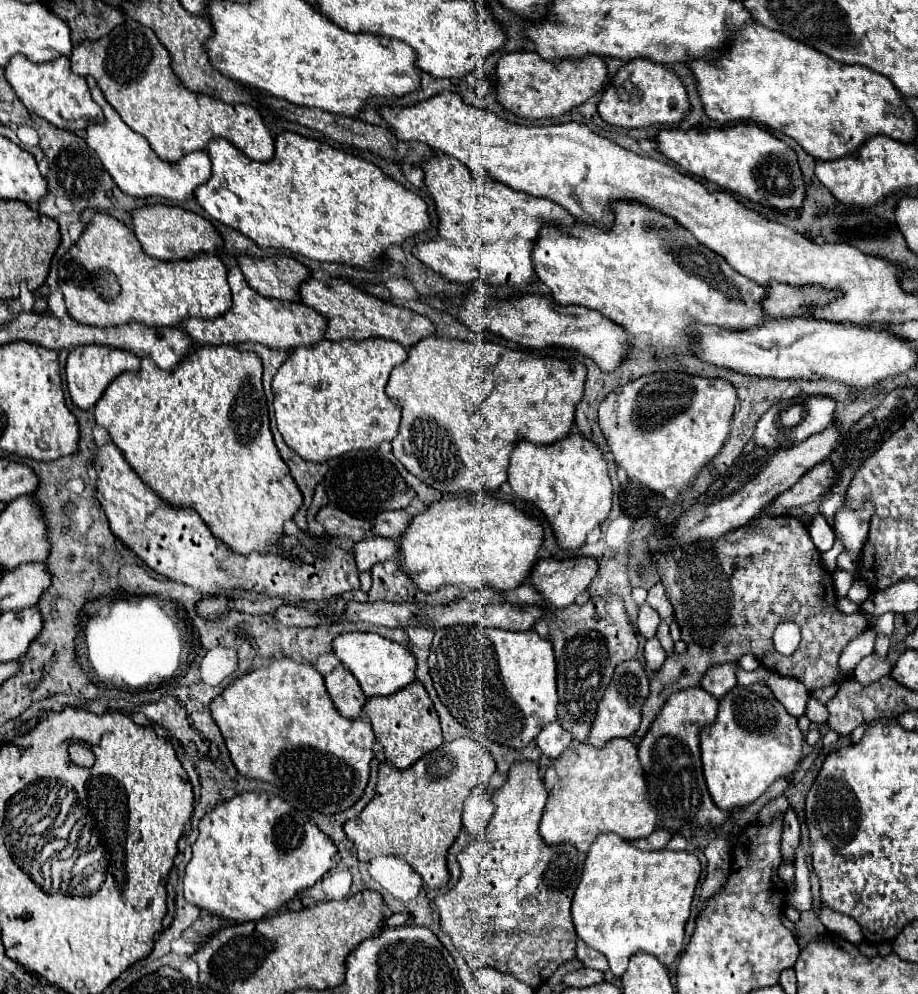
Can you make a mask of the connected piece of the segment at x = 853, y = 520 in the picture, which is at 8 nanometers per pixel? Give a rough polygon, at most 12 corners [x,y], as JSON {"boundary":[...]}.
{"boundary":[[870,503],[860,511],[842,507],[834,535],[846,553],[864,547]]}

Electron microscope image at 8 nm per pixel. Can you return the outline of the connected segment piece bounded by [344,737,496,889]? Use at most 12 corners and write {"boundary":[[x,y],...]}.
{"boundary":[[460,737],[378,767],[344,831],[360,861],[402,857],[438,889],[462,803],[496,763]]}

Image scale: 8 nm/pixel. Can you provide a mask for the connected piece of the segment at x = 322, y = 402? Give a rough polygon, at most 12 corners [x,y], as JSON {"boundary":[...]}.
{"boundary":[[320,341],[272,381],[288,447],[310,463],[392,441],[384,387],[406,349]]}

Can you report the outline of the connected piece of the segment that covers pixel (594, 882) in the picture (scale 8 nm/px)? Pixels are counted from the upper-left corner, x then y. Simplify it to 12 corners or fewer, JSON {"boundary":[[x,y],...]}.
{"boundary":[[606,833],[572,899],[578,937],[620,977],[670,965],[700,879],[688,851]]}

